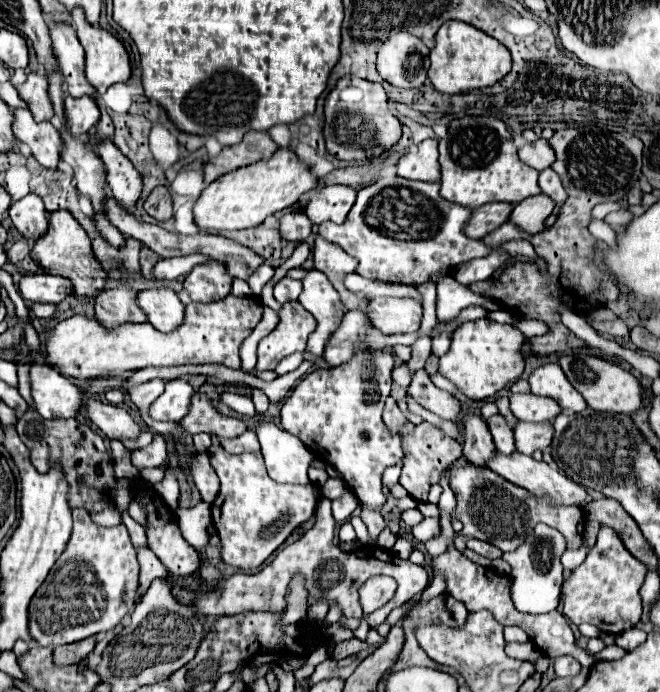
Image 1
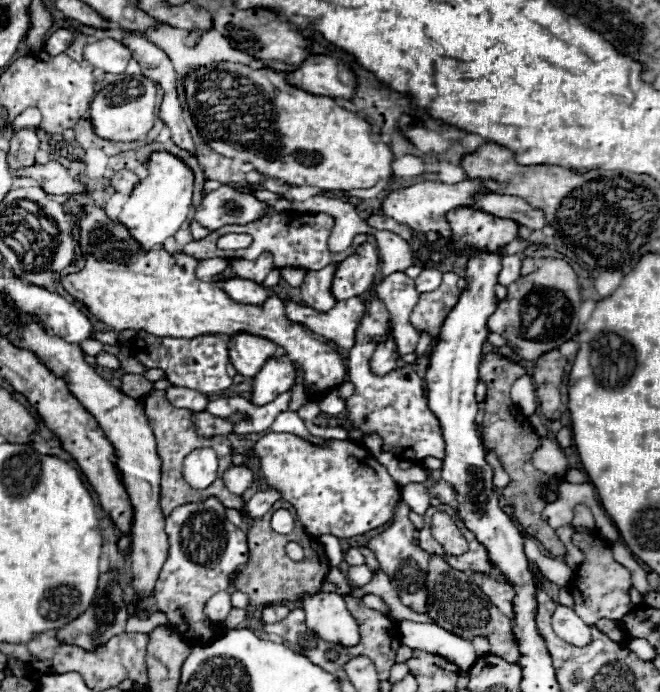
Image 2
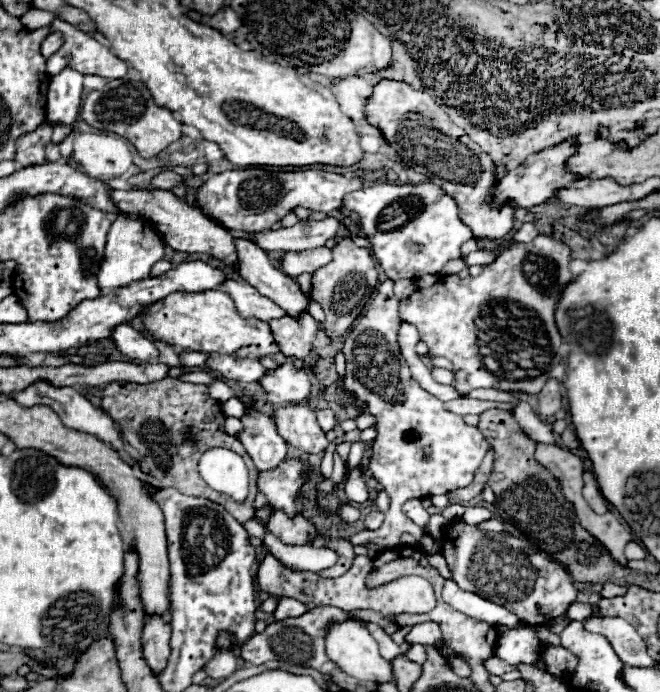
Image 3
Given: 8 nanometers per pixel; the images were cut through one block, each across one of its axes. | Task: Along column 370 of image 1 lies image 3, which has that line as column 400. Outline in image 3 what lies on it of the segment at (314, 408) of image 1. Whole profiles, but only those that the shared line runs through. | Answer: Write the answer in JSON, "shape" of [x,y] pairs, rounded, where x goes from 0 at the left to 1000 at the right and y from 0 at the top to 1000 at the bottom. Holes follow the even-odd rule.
{"shape":[[[582,405],[570,413],[564,431],[539,462],[539,474],[521,491],[524,546],[521,564],[539,566],[539,587],[573,604],[573,630],[561,650],[561,682],[582,702],[591,717],[591,737],[582,757],[564,769],[542,769],[530,783],[539,789],[573,786],[579,795],[606,789],[612,769],[639,777],[639,763],[609,743],[609,728],[621,720],[655,714],[679,714],[703,705],[718,694],[718,685],[739,650],[739,639],[718,616],[706,616],[700,601],[676,595],[670,578],[645,566],[630,549],[621,546],[618,526],[612,523],[600,483],[606,474],[603,431],[597,428],[597,408]]]}

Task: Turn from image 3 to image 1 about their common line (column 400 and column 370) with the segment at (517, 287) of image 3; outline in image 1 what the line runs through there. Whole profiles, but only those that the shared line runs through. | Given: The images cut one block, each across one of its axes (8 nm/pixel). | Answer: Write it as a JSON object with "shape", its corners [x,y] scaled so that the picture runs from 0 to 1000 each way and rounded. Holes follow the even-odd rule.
{"shape":[[[573,428],[561,434],[558,457],[582,483],[618,483],[636,474],[639,442],[618,431]]]}

